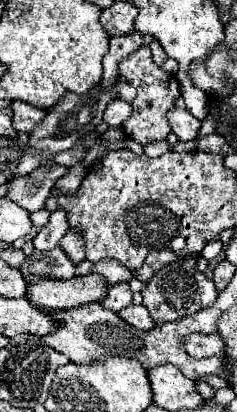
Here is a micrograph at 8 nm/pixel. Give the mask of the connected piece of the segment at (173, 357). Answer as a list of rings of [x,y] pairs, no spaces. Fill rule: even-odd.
[[[91,302],[91,304],[79,306],[73,310],[65,310],[65,312],[49,312],[49,314],[51,316],[55,314],[57,320],[63,322],[63,326],[55,334],[45,336],[45,342],[53,350],[65,354],[75,364],[91,364],[91,362],[97,362],[99,358],[123,356],[123,358],[139,360],[145,370],[151,370],[151,368],[163,366],[163,364],[173,364],[187,378],[193,378],[193,380],[207,374],[207,370],[213,370],[209,374],[219,374],[221,360],[217,360],[217,358],[207,358],[207,360],[191,358],[179,344],[175,344],[171,340],[169,324],[159,324],[151,332],[139,332],[137,328],[131,328],[127,322],[123,322],[115,312],[107,312],[105,308],[101,308],[99,302]]]

